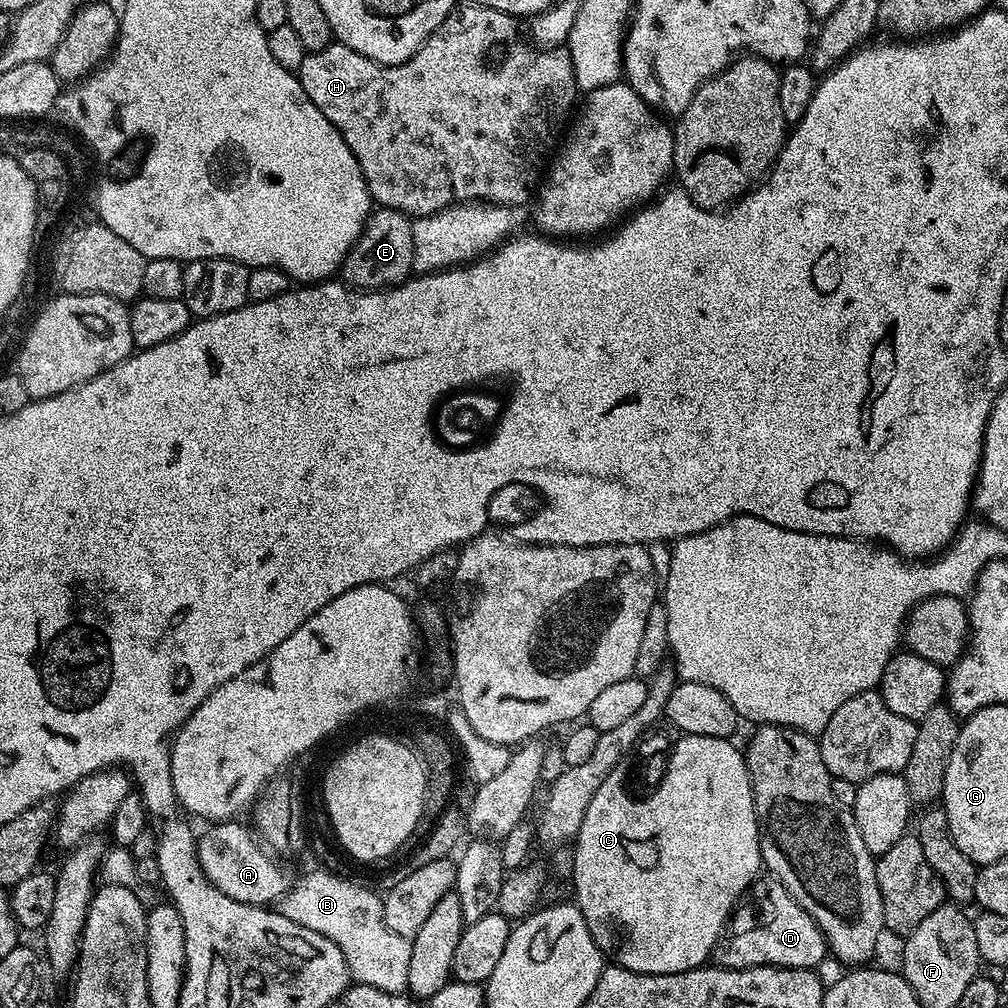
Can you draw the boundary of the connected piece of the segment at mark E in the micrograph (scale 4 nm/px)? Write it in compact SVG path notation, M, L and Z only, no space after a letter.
M377 207L364 224L362 234L344 256L343 283L361 290L394 288L413 275L414 234L412 220L394 208Z

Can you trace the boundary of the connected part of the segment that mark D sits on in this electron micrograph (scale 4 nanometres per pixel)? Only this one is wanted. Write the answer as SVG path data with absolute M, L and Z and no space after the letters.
M771 878L764 879L759 884L768 907L768 921L738 933L729 942L723 967L729 972L808 972L815 966L816 959L821 959L828 945L822 930L780 883Z

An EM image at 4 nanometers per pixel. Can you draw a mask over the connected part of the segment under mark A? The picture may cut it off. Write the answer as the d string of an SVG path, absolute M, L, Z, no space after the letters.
M216 822L205 836L199 837L196 853L200 859L200 869L205 878L226 898L234 898L234 902L275 905L281 896L290 891L288 876L279 864L277 857L257 837L251 827L243 828L240 822Z

